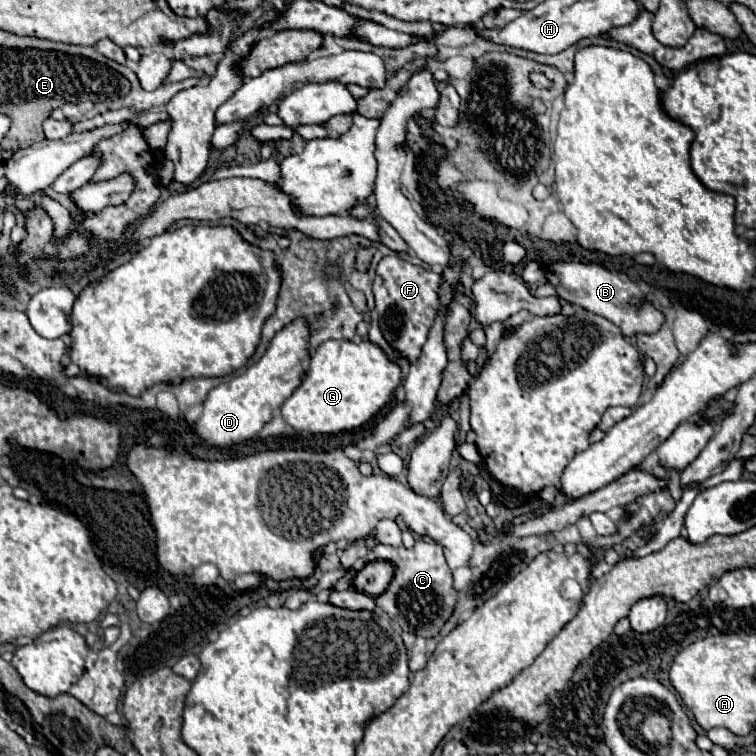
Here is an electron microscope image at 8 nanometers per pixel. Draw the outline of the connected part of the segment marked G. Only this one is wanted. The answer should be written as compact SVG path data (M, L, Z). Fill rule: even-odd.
M324 341L310 355L310 365L298 389L282 403L282 417L288 425L292 425L298 431L330 433L330 435L350 431L368 423L386 403L390 403L398 383L400 383L400 367L390 363L378 345L370 341L362 341L360 345L352 341Z

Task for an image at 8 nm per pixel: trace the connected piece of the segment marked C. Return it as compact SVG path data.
M418 539L416 545L412 549L406 547L388 547L382 543L376 543L368 555L364 559L358 559L342 579L338 579L338 583L334 585L338 591L340 589L354 589L352 581L356 577L356 573L360 571L362 563L368 561L390 561L394 565L394 579L388 585L388 589L374 597L374 603L378 607L382 607L398 625L402 631L420 635L420 637L434 637L444 621L452 615L454 611L454 603L456 603L456 593L452 589L452 573L446 565L444 553L442 553L442 545L438 545L436 541L430 539Z

